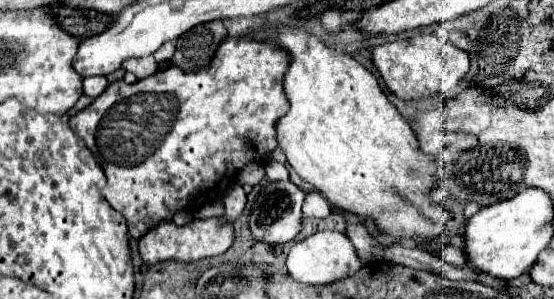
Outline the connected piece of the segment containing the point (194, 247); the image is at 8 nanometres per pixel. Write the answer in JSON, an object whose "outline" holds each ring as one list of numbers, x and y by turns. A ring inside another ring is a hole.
{"outline":[[219,217,211,219,191,219,185,225,175,225,173,221,159,221,139,239,139,253,147,265,159,261,199,261,203,257,221,255,233,243,233,227,223,223]]}

